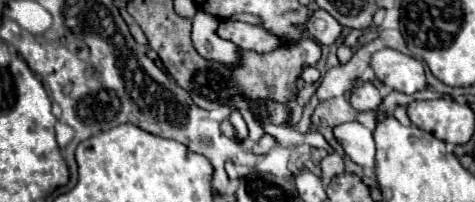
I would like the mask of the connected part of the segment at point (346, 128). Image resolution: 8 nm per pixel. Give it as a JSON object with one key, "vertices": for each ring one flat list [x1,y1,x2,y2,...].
{"vertices":[[344,123,334,129,338,143,344,153,364,169,376,167,376,143,372,141,372,131,360,123]]}

